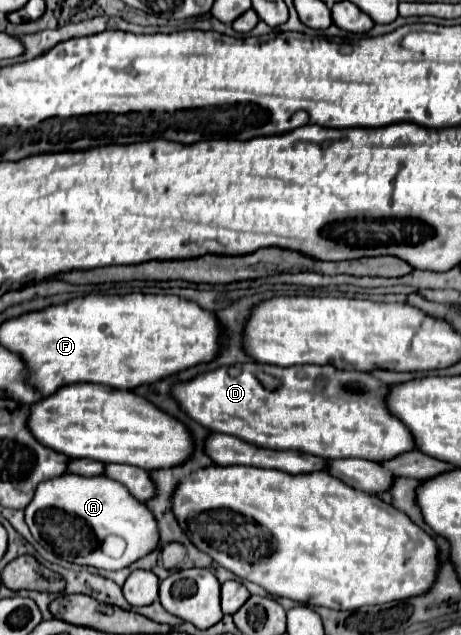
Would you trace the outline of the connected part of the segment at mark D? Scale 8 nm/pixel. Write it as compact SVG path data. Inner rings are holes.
M246 362L246 364L232 364L232 366L222 366L222 368L216 368L216 370L210 370L210 372L202 372L198 376L194 376L192 380L188 382L176 382L172 386L172 398L178 402L180 410L186 412L194 422L202 424L204 428L212 430L212 432L222 432L222 434L234 434L246 442L254 442L256 446L266 446L266 448L276 448L276 450L306 450L306 454L318 454L320 458L364 458L364 460L372 460L372 462L382 462L386 458L394 458L402 452L410 452L414 450L414 442L410 440L410 432L406 430L406 426L396 420L394 416L388 414L382 398L386 396L388 392L388 386L380 380L376 380L374 376L366 374L366 372L356 372L356 370L338 370L334 366L290 366L290 368L278 368L278 366L262 366L262 364L256 364L256 362ZM264 372L264 374L272 374L274 378L280 380L280 386L274 388L274 390L268 390L260 380L258 380L258 374ZM318 374L326 374L328 376L328 384L324 388L314 388L314 378Z

